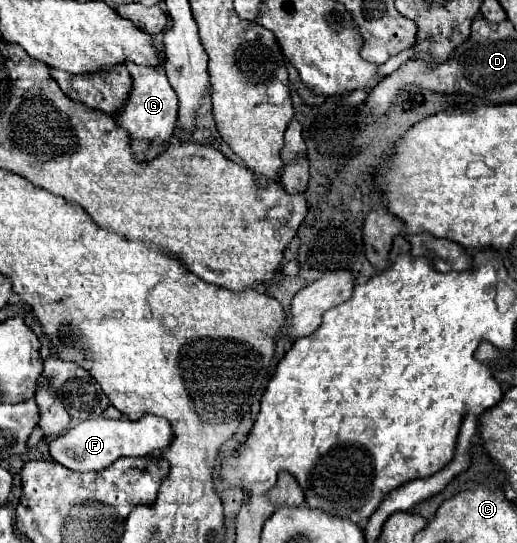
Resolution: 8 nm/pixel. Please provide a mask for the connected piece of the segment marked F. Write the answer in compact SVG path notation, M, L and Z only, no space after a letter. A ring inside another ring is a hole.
M146 415L140 421L130 419L88 419L72 427L66 435L56 437L50 441L50 455L60 465L74 469L74 471L98 471L108 467L120 457L142 457L150 455L152 451L168 447L172 439L170 423L156 415Z

